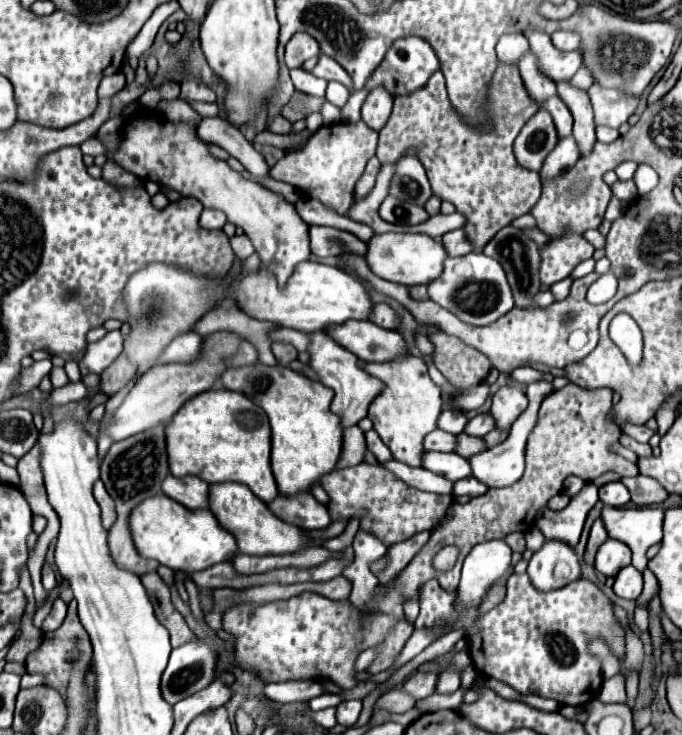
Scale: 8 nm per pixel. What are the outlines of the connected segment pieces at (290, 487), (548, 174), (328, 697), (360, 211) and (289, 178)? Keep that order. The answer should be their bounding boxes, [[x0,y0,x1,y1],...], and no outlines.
[[221,362,343,494],[539,136,579,180],[309,694,343,710],[347,164,409,234],[269,122,377,214]]

